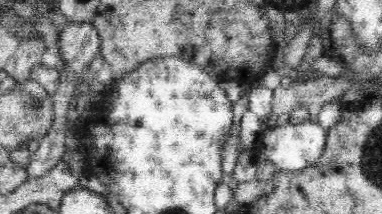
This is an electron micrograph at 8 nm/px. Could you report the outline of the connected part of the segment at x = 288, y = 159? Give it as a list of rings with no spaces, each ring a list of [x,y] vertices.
[[[307,120],[303,123],[291,123],[284,126],[276,126],[262,134],[254,148],[257,151],[258,161],[272,163],[278,171],[290,174],[299,170],[304,170],[313,165],[325,147],[326,128],[318,120]]]

